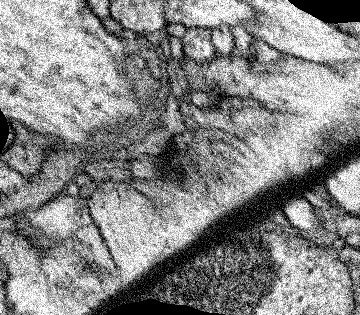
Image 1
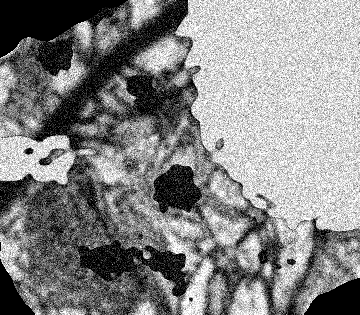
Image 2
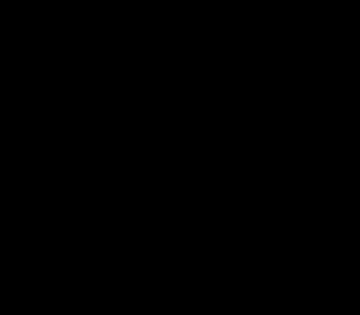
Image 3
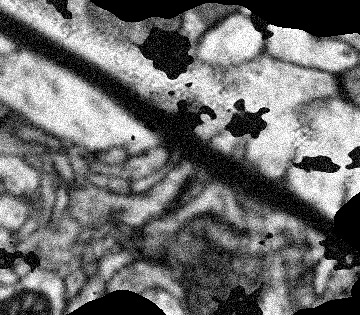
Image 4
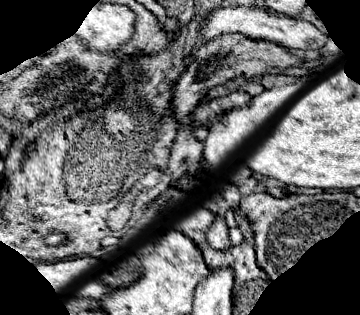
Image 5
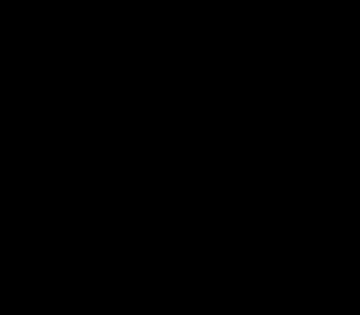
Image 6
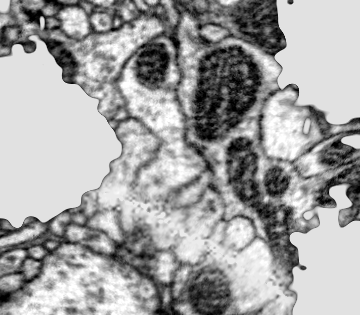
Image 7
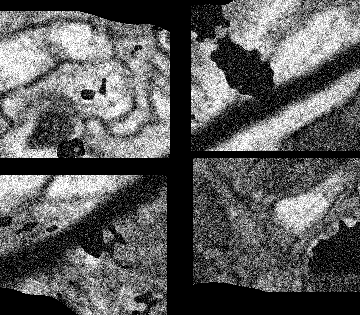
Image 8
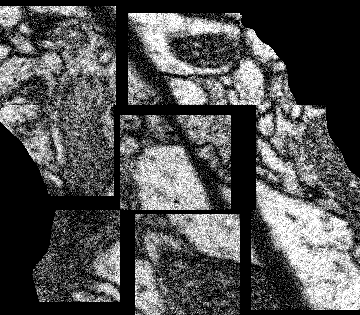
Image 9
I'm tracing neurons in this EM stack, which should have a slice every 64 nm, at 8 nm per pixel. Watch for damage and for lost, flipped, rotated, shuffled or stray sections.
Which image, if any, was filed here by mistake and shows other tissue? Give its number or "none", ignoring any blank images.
7

